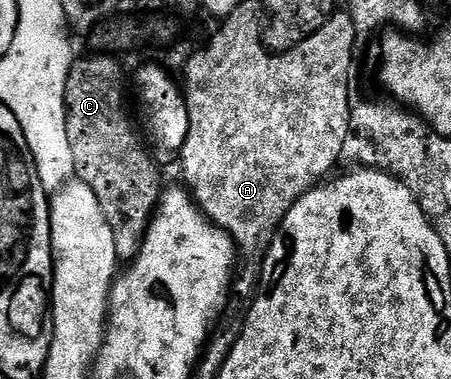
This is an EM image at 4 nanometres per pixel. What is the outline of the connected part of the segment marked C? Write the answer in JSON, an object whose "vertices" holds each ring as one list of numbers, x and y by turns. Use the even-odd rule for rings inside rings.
{"vertices":[[78,56,67,75,67,139,71,143,76,176,95,193,115,237,118,258,132,259,145,240,145,232,161,200,161,173,153,162,154,154,145,150,129,122,129,113,125,110,125,73,116,61,118,58,90,56]]}

